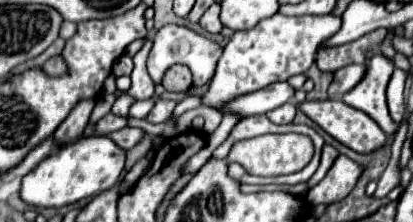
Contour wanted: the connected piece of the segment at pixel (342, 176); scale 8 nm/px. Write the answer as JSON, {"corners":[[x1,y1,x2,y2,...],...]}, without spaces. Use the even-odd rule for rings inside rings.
{"corners":[[338,155,326,177,306,193,306,199,312,205,342,201,356,187,362,171,364,167,360,163,348,159,346,155]]}

